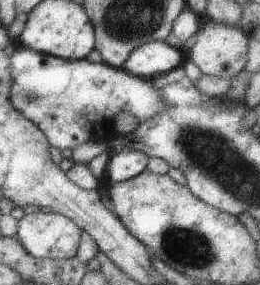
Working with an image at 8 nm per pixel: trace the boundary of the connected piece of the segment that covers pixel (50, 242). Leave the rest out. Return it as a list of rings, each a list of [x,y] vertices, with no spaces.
[[[52,211],[19,219],[18,237],[36,258],[69,260],[78,255],[84,229],[74,219]]]

